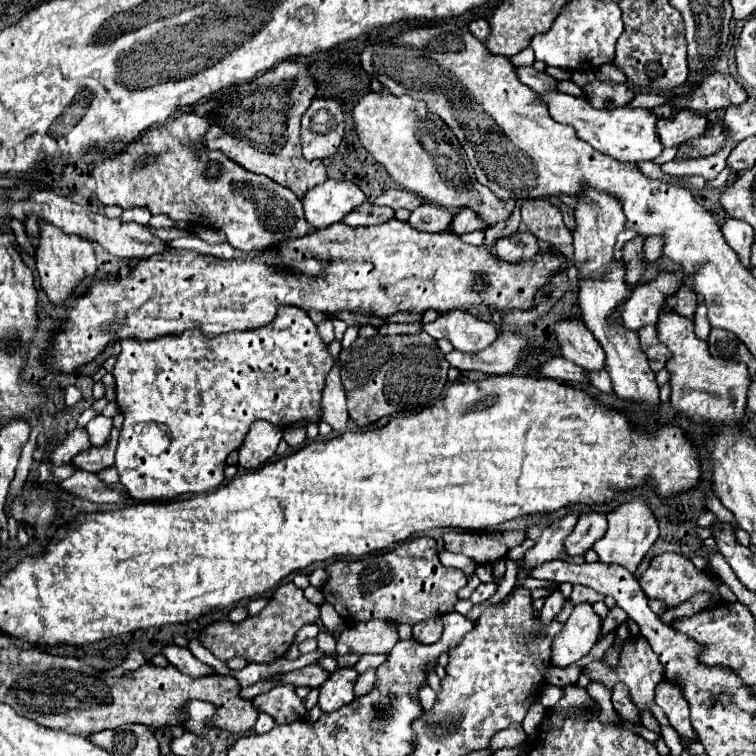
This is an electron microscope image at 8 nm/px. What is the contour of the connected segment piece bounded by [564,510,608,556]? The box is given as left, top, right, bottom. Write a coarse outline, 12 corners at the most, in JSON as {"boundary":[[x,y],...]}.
{"boundary":[[604,512],[578,518],[564,546],[570,556],[582,556],[604,536]]}

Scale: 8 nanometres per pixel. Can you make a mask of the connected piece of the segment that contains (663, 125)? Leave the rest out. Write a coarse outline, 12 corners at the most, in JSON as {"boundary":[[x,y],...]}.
{"boundary":[[680,110],[672,120],[658,120],[666,148],[700,136],[708,118]]}

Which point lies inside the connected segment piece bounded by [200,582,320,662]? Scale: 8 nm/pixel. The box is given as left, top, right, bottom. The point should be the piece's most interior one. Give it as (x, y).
(262, 638)

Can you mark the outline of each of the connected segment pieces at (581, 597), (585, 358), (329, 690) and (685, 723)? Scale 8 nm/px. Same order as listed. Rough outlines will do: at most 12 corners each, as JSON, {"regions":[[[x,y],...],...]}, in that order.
{"regions":[[[576,584],[570,600],[580,602],[598,602],[604,600],[596,590]],[[582,320],[556,324],[564,358],[588,372],[606,354]],[[340,668],[320,686],[318,706],[334,712],[354,700],[354,668]],[[672,682],[656,688],[656,704],[672,728],[698,740],[682,692]]]}

